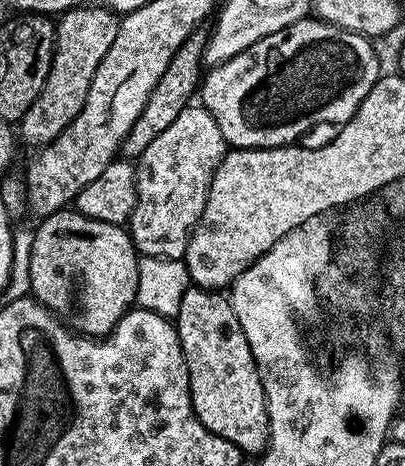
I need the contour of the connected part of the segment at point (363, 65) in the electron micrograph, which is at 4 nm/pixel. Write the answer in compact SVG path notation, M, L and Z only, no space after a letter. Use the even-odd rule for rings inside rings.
M317 18L297 20L222 64L213 65L200 80L201 107L216 118L216 126L220 126L230 148L285 148L301 141L298 139L317 124L341 126L356 114L380 75L378 52L370 44L367 37Z

